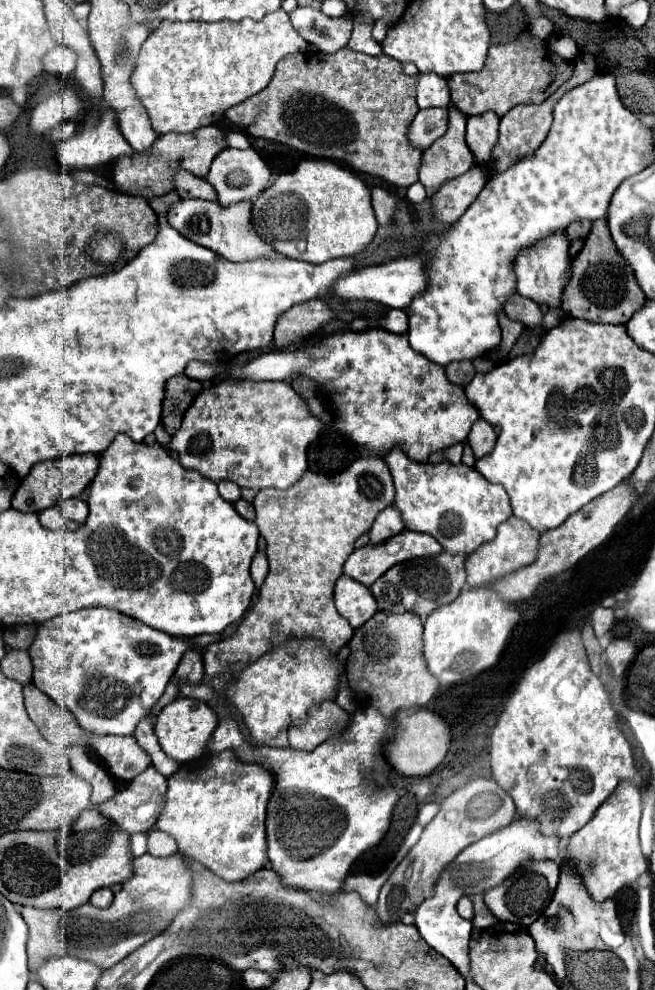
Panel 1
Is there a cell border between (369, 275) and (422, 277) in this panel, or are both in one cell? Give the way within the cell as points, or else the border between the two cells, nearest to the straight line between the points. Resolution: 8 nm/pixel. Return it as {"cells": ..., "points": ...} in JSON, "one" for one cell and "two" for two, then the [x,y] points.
{"cells":"one","points":[[407,279]]}

